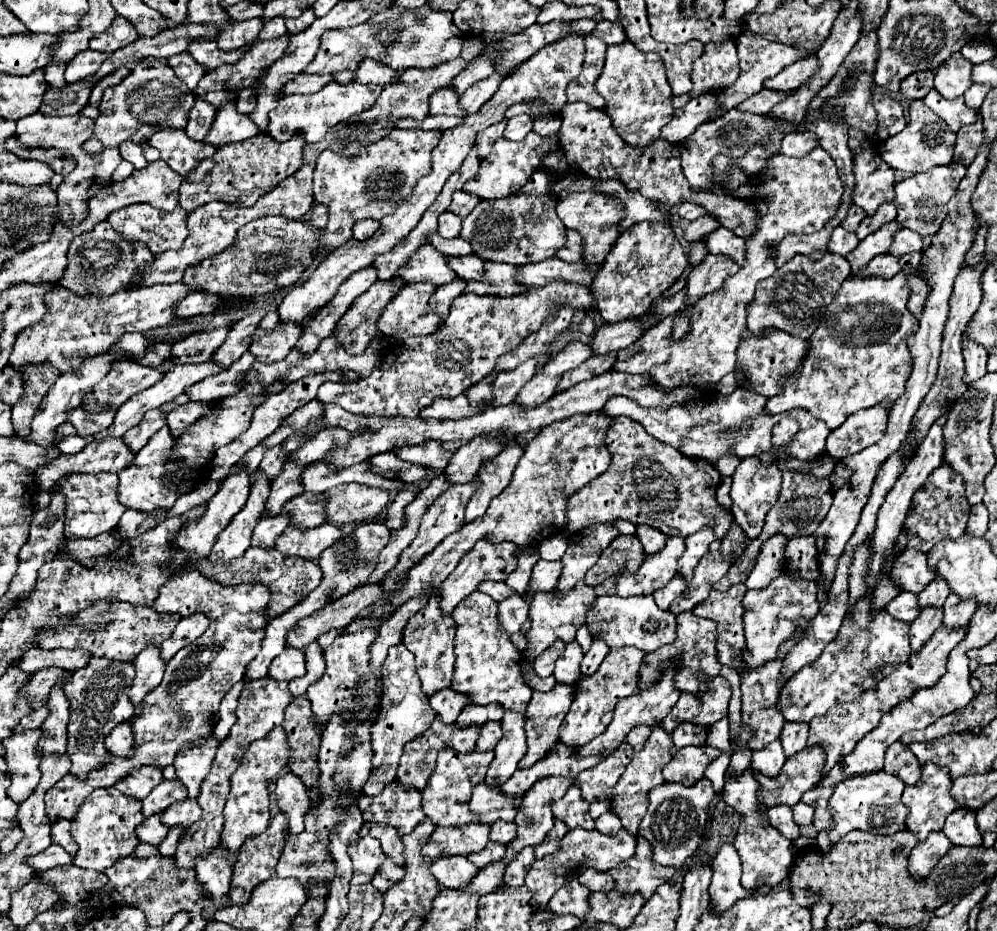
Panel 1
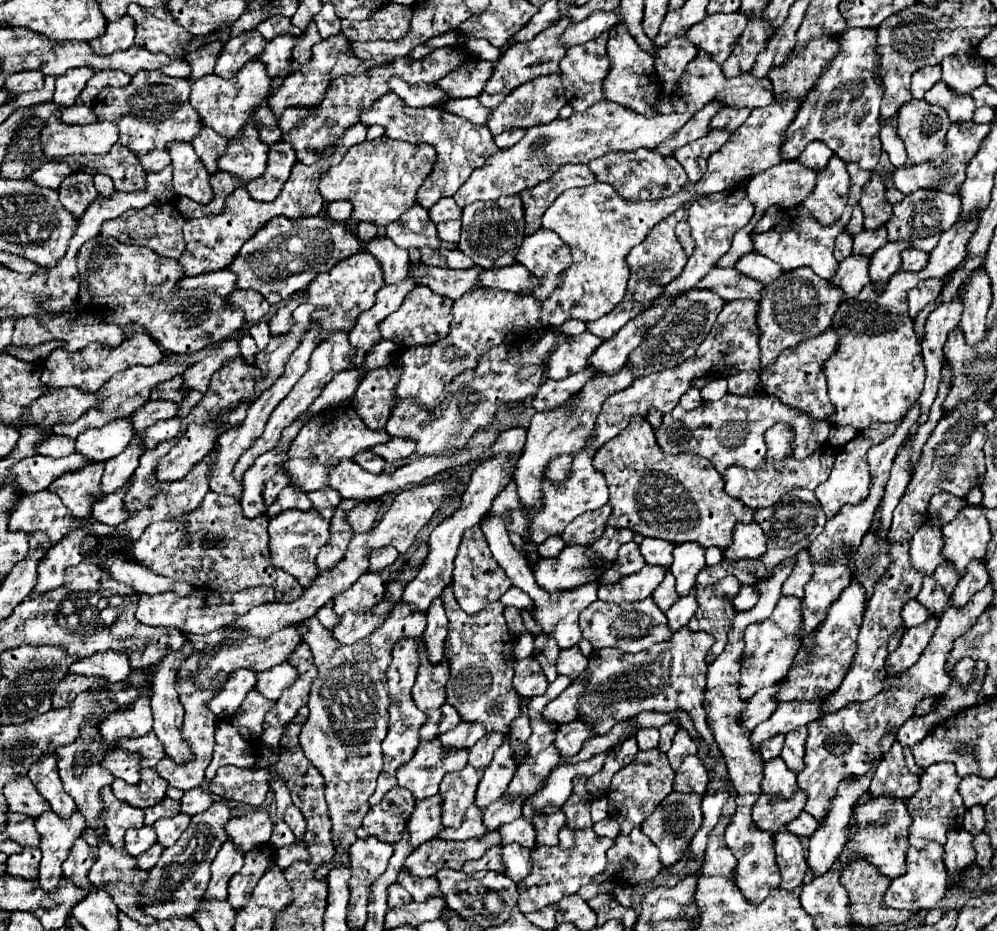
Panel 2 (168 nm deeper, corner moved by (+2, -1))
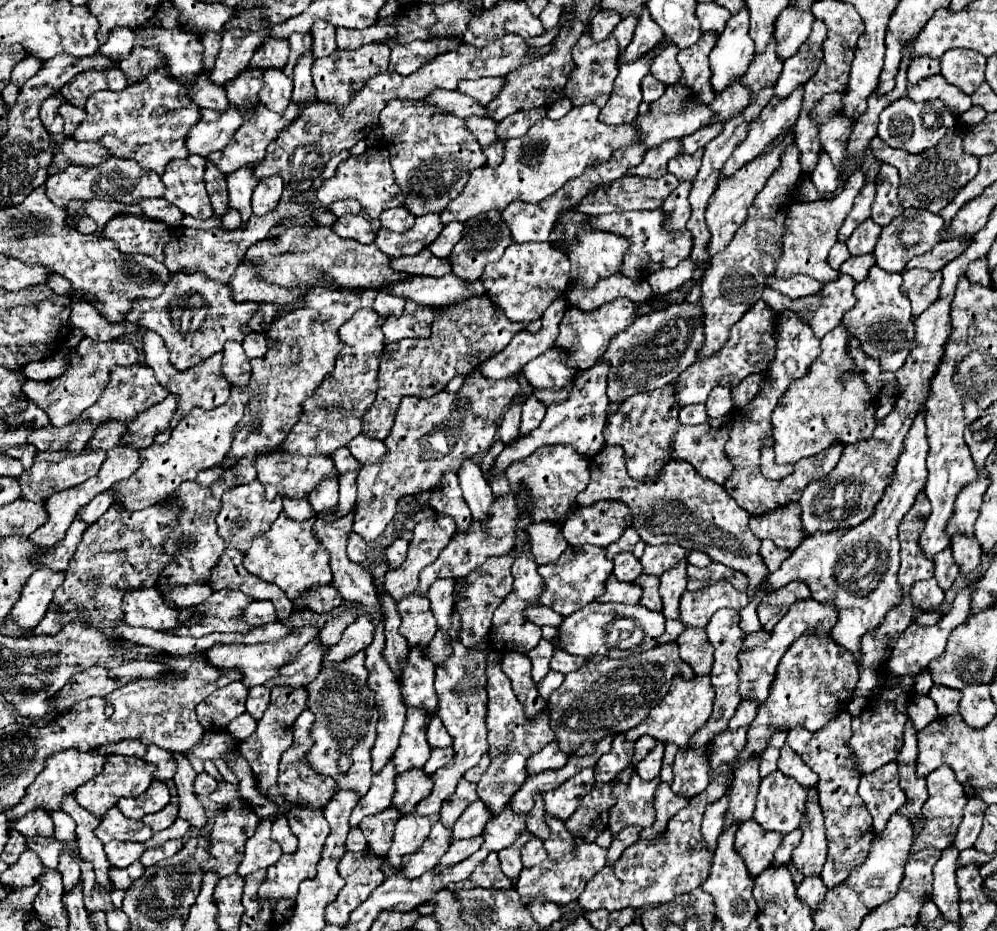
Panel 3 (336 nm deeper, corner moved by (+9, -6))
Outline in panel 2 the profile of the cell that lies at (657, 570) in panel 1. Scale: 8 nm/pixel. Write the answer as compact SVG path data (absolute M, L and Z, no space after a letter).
M646 565L640 573L626 575L622 583L606 583L598 587L598 599L610 603L622 601L640 601L652 595L652 591L662 583L666 569L664 567L650 567Z

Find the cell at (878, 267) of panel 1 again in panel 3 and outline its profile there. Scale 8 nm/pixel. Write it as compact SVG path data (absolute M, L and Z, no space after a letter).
M955 240L939 242L931 252L925 252L921 256L911 258L909 264L905 266L905 270L909 270L909 268L923 268L923 270L929 270L929 272L937 272L947 262L951 262L953 256L959 256L959 252L963 252L963 248L967 248L967 244L955 244Z

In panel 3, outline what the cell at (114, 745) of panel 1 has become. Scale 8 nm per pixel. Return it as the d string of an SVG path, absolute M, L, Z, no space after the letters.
M151 744L147 748L143 760L155 766L155 772L153 774L155 774L157 780L163 780L165 782L165 780L173 778L173 774L175 774L175 762L171 760L171 754L167 750L155 748L155 744Z

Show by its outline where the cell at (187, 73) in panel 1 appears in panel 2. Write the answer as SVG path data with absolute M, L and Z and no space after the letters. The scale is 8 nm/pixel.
M206 43L206 47L202 47L202 51L194 51L186 57L186 61L192 67L192 75L190 75L192 83L196 79L200 79L202 75L210 75L214 71L218 51L222 51L222 43Z

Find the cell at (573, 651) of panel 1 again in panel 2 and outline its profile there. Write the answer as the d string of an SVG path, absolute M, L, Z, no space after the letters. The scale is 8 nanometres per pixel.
M578 647L560 651L558 663L556 663L556 669L560 675L568 675L570 679L576 679L580 673L586 671L586 667L588 667L588 657L584 657Z

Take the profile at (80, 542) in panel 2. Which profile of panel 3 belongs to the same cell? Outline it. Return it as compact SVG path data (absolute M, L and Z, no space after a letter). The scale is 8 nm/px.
M39 568L31 574L23 586L19 602L11 608L9 616L19 620L21 628L35 628L47 612L47 604L53 598L53 592L63 584L65 572L55 572L51 568Z

